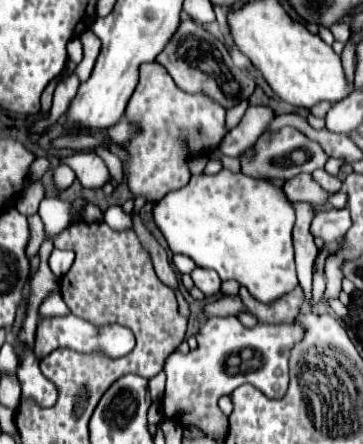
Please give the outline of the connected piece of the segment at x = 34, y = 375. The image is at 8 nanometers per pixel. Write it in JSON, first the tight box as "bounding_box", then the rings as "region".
{"bounding_box":[16,345,58,407],"region":[[[20,345],[16,347],[16,355],[16,375],[22,385],[22,397],[32,397],[40,407],[52,407],[58,399],[58,389],[54,389],[54,385],[42,375],[34,351],[28,345]]]}

